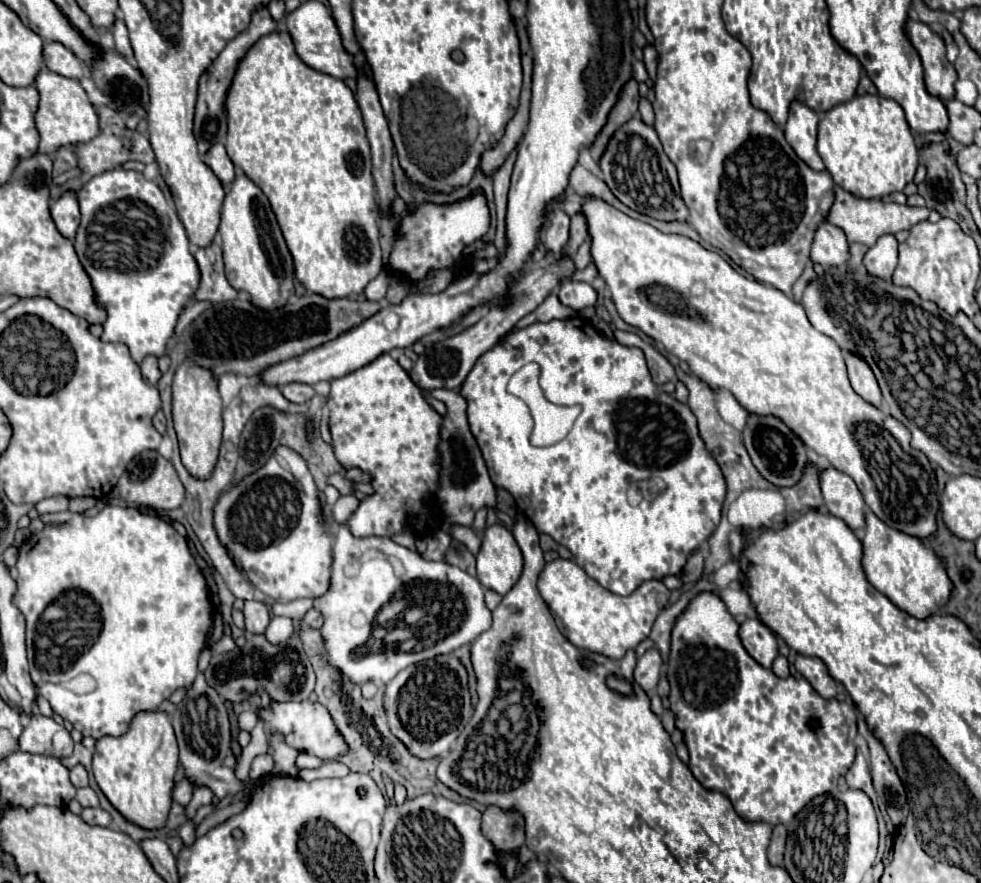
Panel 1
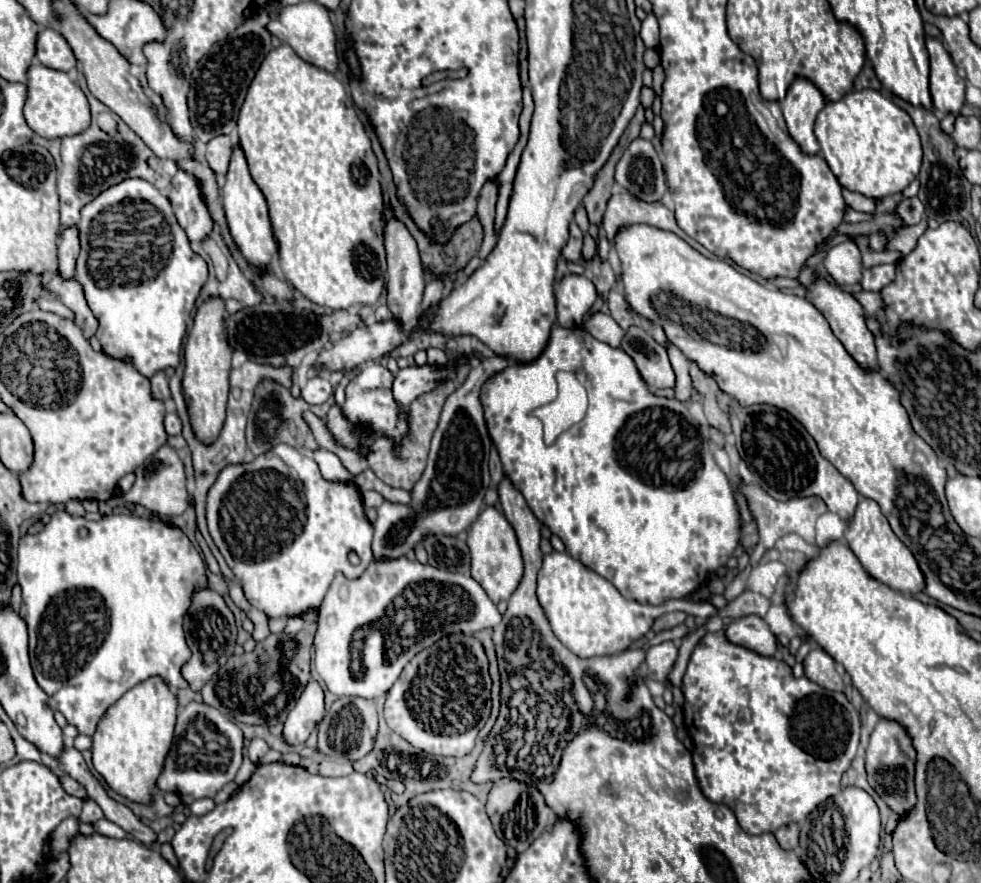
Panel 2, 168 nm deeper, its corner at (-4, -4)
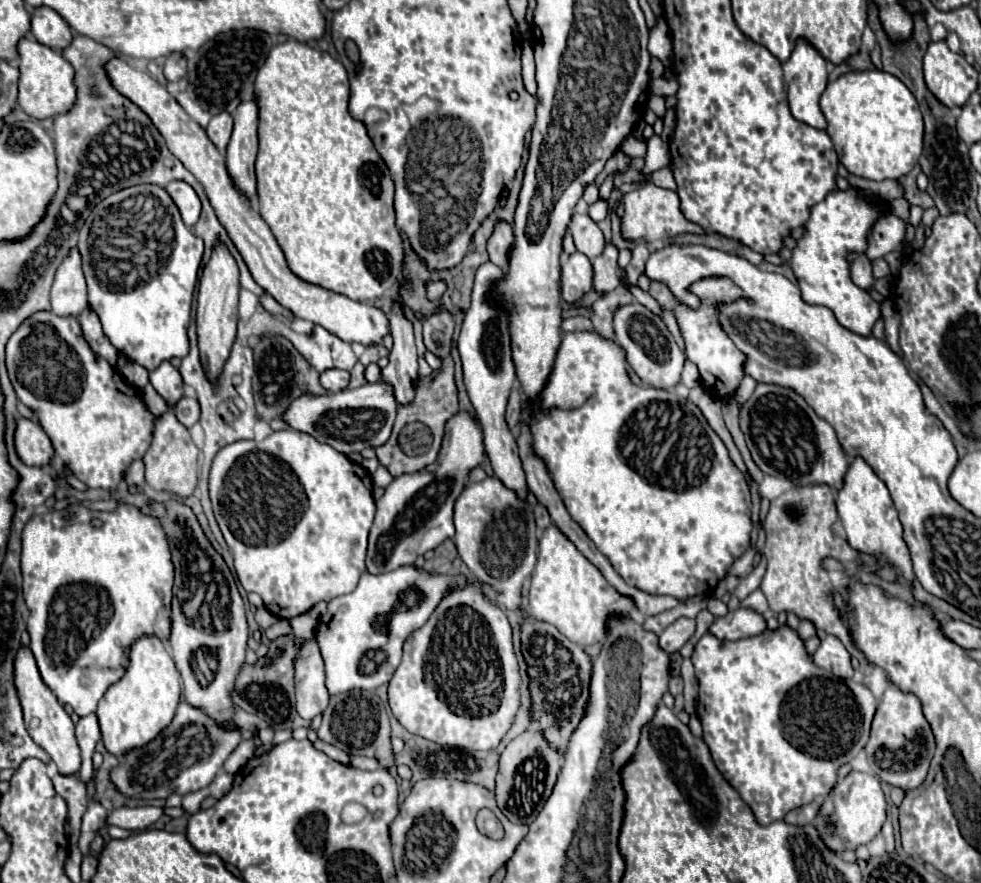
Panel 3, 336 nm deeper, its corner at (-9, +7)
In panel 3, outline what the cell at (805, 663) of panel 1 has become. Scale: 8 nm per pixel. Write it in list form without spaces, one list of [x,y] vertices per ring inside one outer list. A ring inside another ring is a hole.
[[[827,636],[825,640],[821,640],[821,646],[813,654],[813,662],[819,668],[825,668],[839,678],[851,678],[853,676],[851,656],[843,648],[843,644],[839,640],[835,640],[835,636]]]

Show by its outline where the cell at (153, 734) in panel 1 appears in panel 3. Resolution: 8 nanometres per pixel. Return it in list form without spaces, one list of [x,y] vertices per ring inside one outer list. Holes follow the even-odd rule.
[[[153,636],[137,640],[131,646],[131,664],[125,676],[105,692],[97,708],[105,748],[113,756],[125,756],[127,752],[143,748],[155,740],[171,724],[181,700],[181,690],[181,674],[163,642]]]

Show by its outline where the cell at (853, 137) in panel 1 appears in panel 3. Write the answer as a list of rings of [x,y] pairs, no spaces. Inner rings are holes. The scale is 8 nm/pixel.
[[[865,70],[865,72],[847,72],[839,76],[835,82],[829,82],[825,92],[821,94],[821,112],[827,118],[827,134],[833,140],[839,162],[855,176],[867,180],[897,180],[913,170],[921,152],[923,152],[923,116],[917,106],[915,96],[909,88],[895,78],[893,74],[881,70]]]

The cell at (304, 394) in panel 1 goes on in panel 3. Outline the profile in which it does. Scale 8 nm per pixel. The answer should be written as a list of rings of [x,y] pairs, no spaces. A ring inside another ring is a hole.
[[[329,368],[325,372],[321,372],[319,382],[323,388],[331,390],[331,392],[339,392],[347,386],[349,382],[349,372],[347,370],[337,370],[337,368]]]

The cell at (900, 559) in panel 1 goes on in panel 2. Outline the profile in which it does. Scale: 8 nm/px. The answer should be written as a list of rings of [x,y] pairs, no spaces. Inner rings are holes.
[[[862,497],[858,501],[858,507],[852,515],[852,519],[846,525],[844,531],[844,539],[848,543],[848,547],[852,549],[852,553],[858,557],[858,561],[862,563],[862,567],[878,581],[882,581],[884,585],[892,587],[894,591],[902,591],[902,593],[920,593],[924,589],[924,575],[914,559],[914,555],[910,553],[910,549],[894,535],[894,531],[890,529],[886,517],[882,515],[880,507],[876,501]]]

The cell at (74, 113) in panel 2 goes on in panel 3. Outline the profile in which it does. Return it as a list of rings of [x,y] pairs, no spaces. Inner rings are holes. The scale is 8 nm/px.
[[[23,38],[19,42],[19,98],[17,104],[37,120],[55,118],[59,114],[67,114],[77,100],[75,86],[75,70],[73,66],[53,48],[39,44],[33,38]]]

